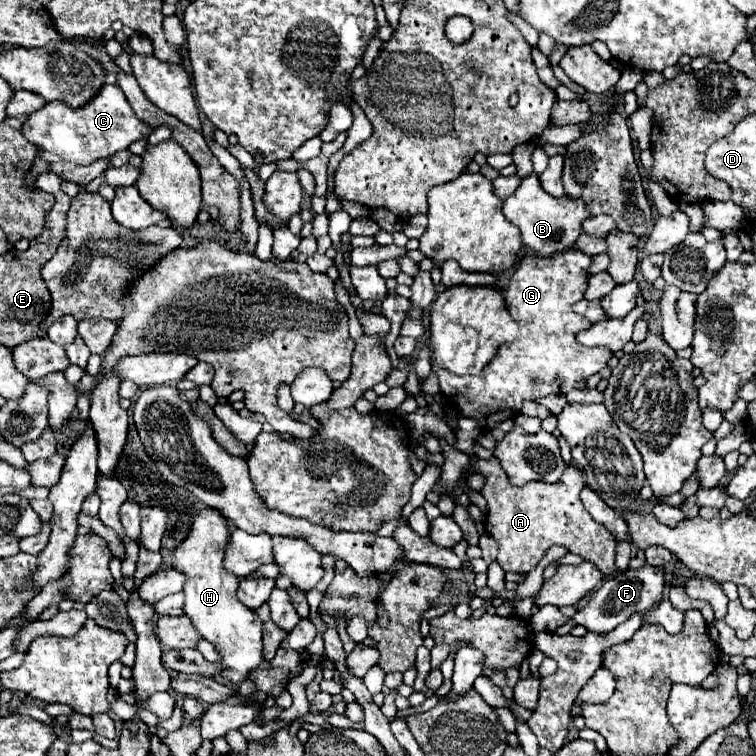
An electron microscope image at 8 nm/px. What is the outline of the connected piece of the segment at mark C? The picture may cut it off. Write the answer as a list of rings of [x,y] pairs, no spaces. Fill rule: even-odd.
[[[104,84],[102,92],[98,92],[94,100],[86,102],[80,108],[70,108],[64,100],[52,100],[44,104],[40,110],[30,114],[28,122],[22,128],[22,134],[32,144],[58,154],[62,160],[88,166],[94,160],[110,158],[116,152],[126,150],[136,140],[144,140],[152,130],[152,126],[138,120],[116,84]]]

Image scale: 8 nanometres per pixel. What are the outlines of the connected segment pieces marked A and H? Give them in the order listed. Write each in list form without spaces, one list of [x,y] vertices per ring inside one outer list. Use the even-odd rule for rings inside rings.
[[[492,456],[490,460],[474,460],[474,470],[470,474],[484,474],[486,486],[482,496],[488,502],[486,514],[486,532],[498,540],[498,558],[496,562],[504,572],[520,572],[526,574],[534,570],[550,546],[564,546],[568,552],[582,556],[592,562],[604,576],[616,572],[616,540],[614,536],[598,524],[580,500],[580,490],[584,488],[584,476],[574,466],[566,466],[566,472],[558,484],[542,484],[530,482],[524,486],[512,486],[508,482],[506,472],[502,472],[498,460]]]
[[[204,508],[194,514],[186,538],[176,546],[172,556],[172,566],[186,574],[186,582],[184,582],[186,614],[192,618],[198,634],[214,644],[216,652],[222,656],[222,662],[226,664],[226,670],[222,670],[220,674],[232,680],[234,684],[238,684],[240,690],[236,694],[252,696],[256,692],[254,692],[254,684],[250,684],[248,680],[248,674],[260,662],[264,662],[262,620],[250,608],[238,602],[236,598],[238,576],[226,572],[226,568],[222,566],[228,542],[230,542],[230,522],[216,508]]]

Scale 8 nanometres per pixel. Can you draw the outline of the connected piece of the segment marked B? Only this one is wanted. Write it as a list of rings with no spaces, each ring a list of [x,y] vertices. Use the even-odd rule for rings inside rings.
[[[530,174],[522,180],[520,188],[504,202],[502,212],[512,224],[516,224],[520,228],[524,246],[534,250],[540,256],[552,256],[554,252],[570,250],[574,246],[574,242],[578,240],[578,236],[582,234],[584,220],[592,218],[582,200],[570,198],[570,196],[554,198],[554,196],[546,194],[542,190],[536,174]]]

